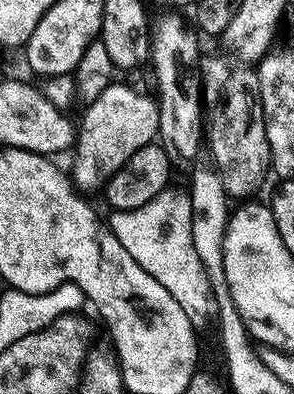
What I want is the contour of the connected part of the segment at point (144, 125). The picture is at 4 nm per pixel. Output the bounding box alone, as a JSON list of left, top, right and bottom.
[73,81,159,193]

